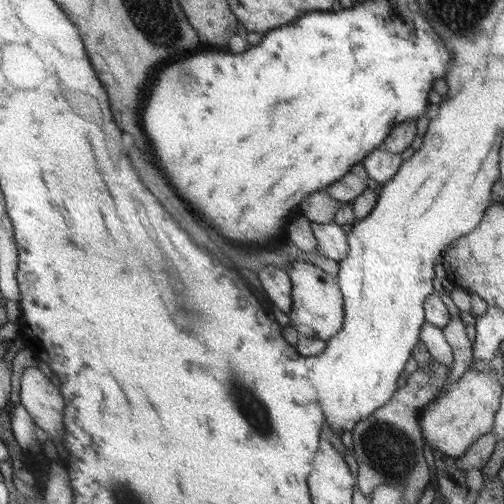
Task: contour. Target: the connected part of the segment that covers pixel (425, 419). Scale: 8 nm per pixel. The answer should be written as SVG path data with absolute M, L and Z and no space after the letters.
M470 369L453 383L442 397L438 397L425 408L420 418L420 427L434 450L457 459L464 455L481 436L494 427L496 412L500 407L502 387L497 382L495 371L476 372Z

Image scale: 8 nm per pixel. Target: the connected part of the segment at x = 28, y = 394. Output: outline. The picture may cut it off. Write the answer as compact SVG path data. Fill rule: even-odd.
M24 368L22 372L21 402L50 440L64 442L64 396L38 368Z

